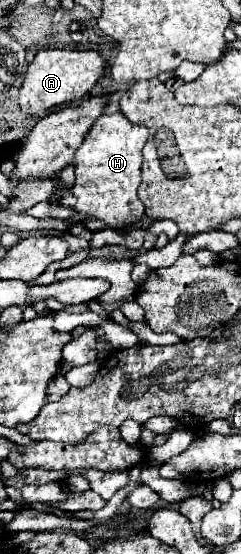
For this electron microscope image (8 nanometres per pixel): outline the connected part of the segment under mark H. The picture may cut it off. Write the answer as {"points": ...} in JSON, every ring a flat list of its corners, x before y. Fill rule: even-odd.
{"points":[[122,111,100,115,86,133,80,149,74,155,76,207,80,219,96,217,106,223,106,229,128,229,144,215,144,205,138,199,138,185,142,181,142,147,148,139,144,125,130,123]]}

